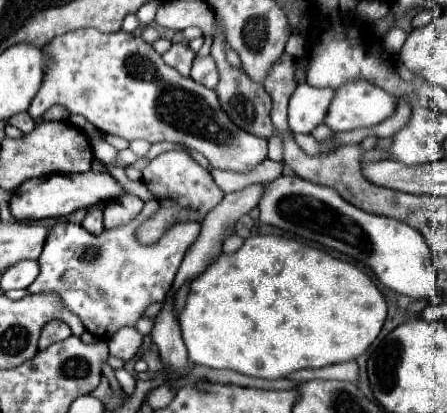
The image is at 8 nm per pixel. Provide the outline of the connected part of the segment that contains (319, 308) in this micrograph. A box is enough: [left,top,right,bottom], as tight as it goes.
[180,235,388,379]

